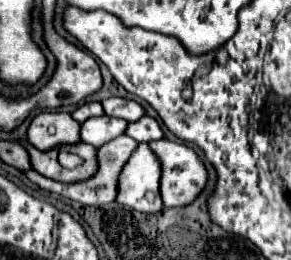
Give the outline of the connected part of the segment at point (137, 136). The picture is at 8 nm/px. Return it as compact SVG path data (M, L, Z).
M144 114L140 120L128 124L126 136L132 136L136 142L150 142L150 140L160 140L162 130L160 130L158 122L152 116Z

